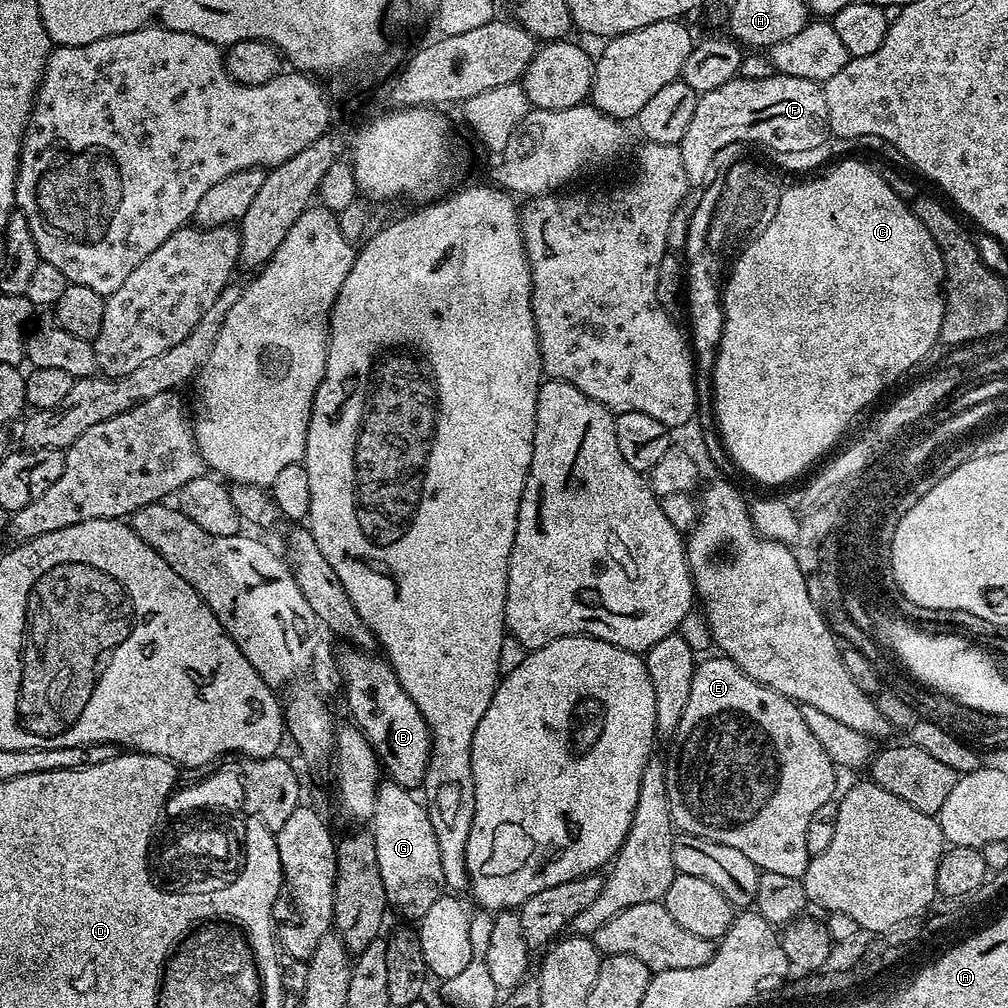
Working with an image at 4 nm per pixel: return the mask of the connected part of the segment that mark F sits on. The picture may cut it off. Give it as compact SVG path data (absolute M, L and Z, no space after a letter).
M779 74L761 80L737 78L716 90L699 93L694 118L690 118L690 127L678 145L688 183L692 186L702 183L716 155L731 144L761 144L761 149L780 148L780 152L816 148L824 140L826 124L826 98L823 87L815 80Z

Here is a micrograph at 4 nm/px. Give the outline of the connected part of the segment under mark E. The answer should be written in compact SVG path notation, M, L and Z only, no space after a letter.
M716 654L713 660L701 659L696 666L694 682L690 686L690 698L686 701L686 710L682 710L682 722L678 722L678 730L674 737L676 753L667 757L664 777L666 790L670 794L670 814L672 823L681 833L690 836L701 836L726 846L734 846L734 850L742 850L750 862L754 862L761 872L774 871L775 874L786 874L789 878L801 879L808 868L810 859L806 850L806 829L814 810L822 806L822 802L833 799L836 792L836 775L838 769L832 759L822 750L818 738L810 734L810 726L806 726L806 718L800 713L801 705L795 700L786 698L766 686L762 686L754 678L750 678L734 661L723 654Z

